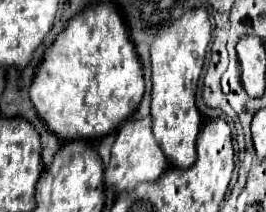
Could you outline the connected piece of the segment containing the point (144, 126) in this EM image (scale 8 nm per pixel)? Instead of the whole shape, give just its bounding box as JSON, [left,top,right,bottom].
[105,117,169,193]

